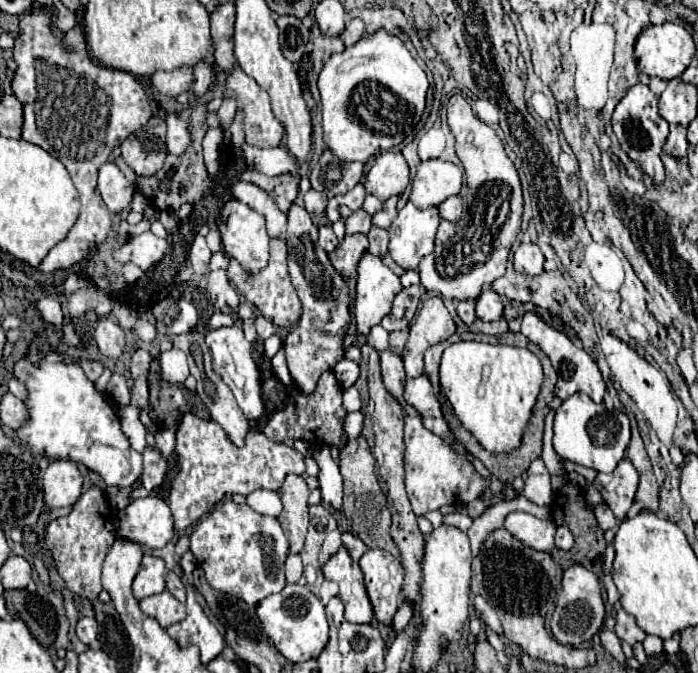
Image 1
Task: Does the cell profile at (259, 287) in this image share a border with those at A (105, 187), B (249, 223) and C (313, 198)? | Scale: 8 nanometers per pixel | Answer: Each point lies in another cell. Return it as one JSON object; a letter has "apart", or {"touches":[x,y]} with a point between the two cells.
{"A":"apart","B":{"touches":[256,272]},"C":"apart"}

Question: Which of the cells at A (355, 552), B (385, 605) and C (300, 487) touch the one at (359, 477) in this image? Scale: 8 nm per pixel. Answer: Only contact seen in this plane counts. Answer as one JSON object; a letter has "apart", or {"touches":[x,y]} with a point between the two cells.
{"A":{"touches":[358,537]},"B":{"touches":[382,548]},"C":"apart"}

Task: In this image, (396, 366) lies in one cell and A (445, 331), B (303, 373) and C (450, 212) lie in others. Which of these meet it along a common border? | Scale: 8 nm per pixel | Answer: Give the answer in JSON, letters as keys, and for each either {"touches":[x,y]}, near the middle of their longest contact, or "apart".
{"A":{"touches":[403,366]},"B":"apart","C":"apart"}

